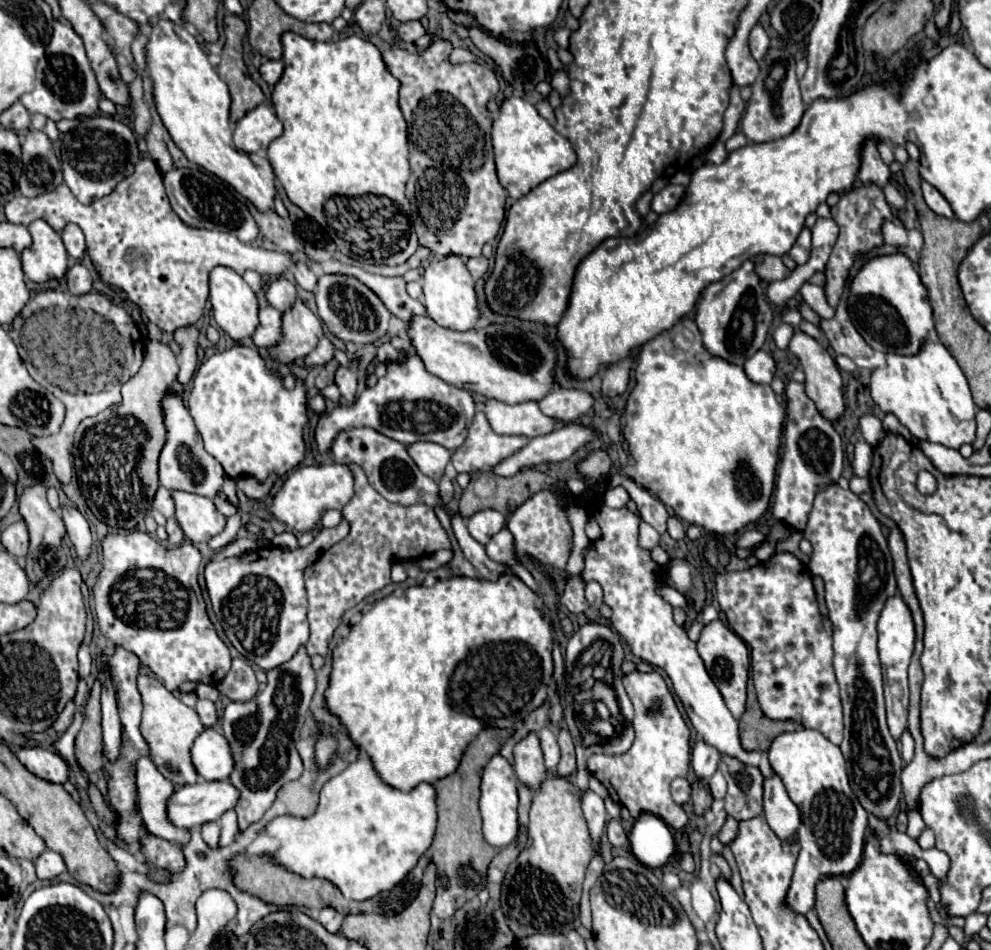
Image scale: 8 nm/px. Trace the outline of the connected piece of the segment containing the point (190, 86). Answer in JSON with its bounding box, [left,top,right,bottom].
[144,19,276,211]

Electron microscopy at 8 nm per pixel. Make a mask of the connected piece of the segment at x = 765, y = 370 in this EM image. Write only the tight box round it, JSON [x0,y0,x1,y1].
[744,349,776,383]

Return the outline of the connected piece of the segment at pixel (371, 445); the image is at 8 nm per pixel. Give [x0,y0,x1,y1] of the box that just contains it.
[332,427,440,507]

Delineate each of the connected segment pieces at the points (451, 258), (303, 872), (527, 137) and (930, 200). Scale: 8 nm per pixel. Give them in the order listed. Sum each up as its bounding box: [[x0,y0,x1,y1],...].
[[424,255,478,331],[264,755,436,901],[492,97,576,199],[922,181,954,219]]

